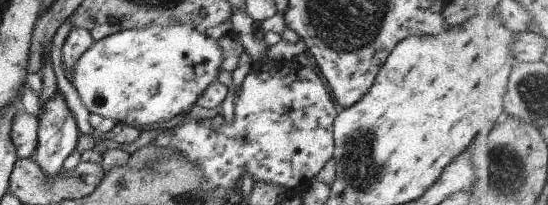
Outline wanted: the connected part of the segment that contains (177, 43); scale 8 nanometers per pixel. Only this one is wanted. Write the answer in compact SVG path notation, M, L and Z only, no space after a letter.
M135 24L135 27L120 29L93 42L89 49L76 59L71 69L72 79L69 81L89 114L109 118L115 124L134 128L143 125L149 127L161 121L165 122L175 115L187 114L206 87L217 79L221 62L222 53L218 41L197 32L191 24Z

